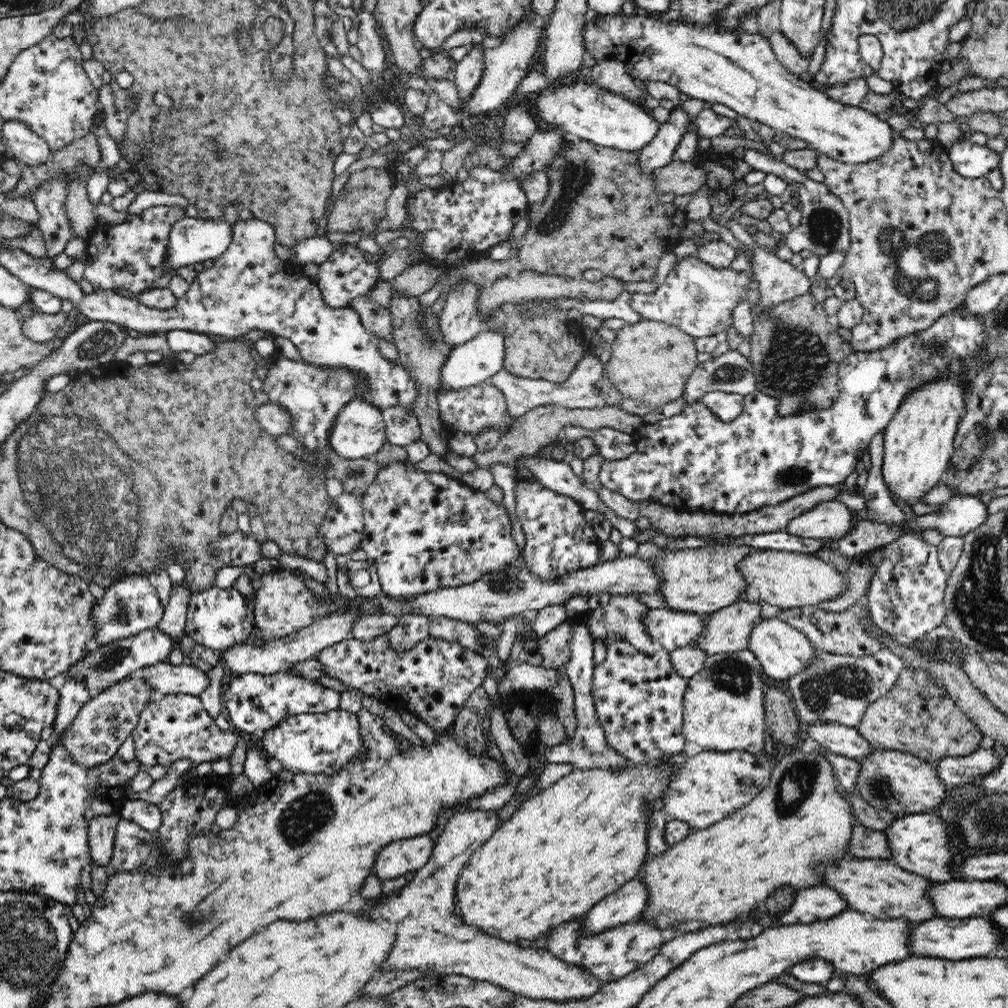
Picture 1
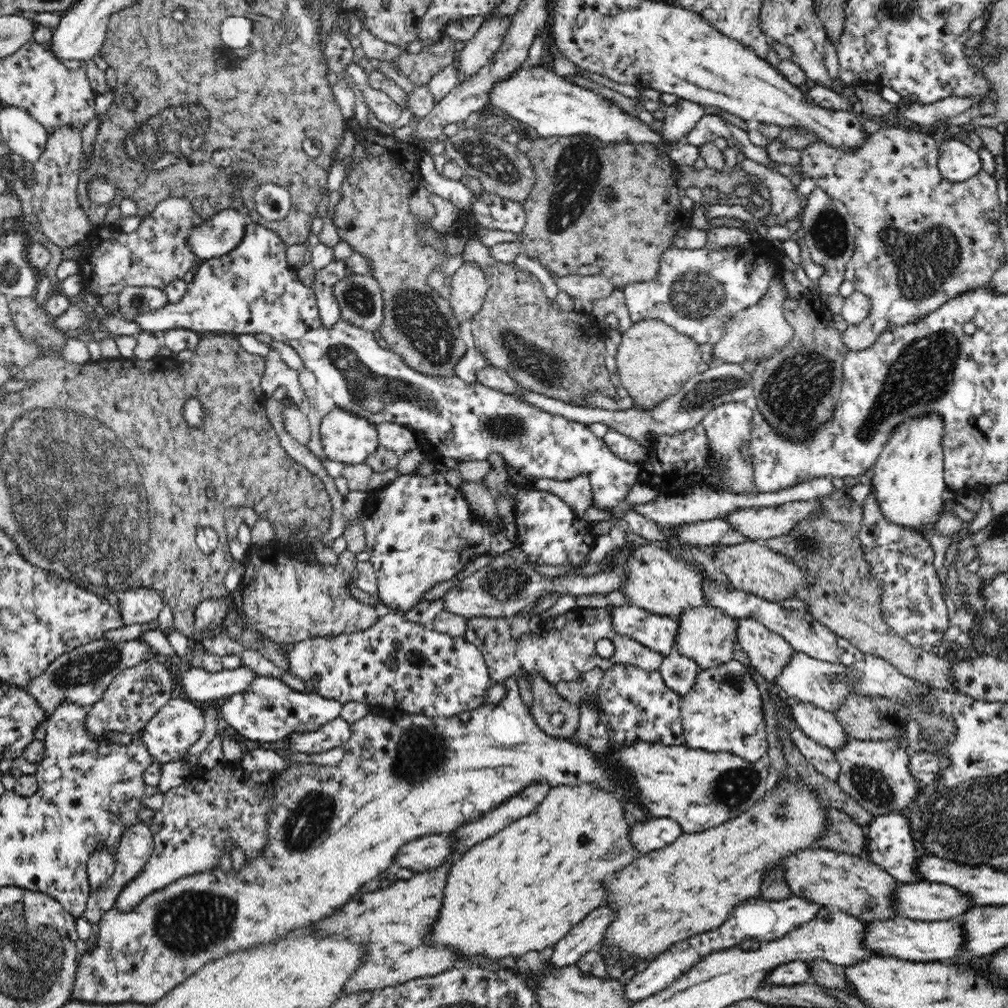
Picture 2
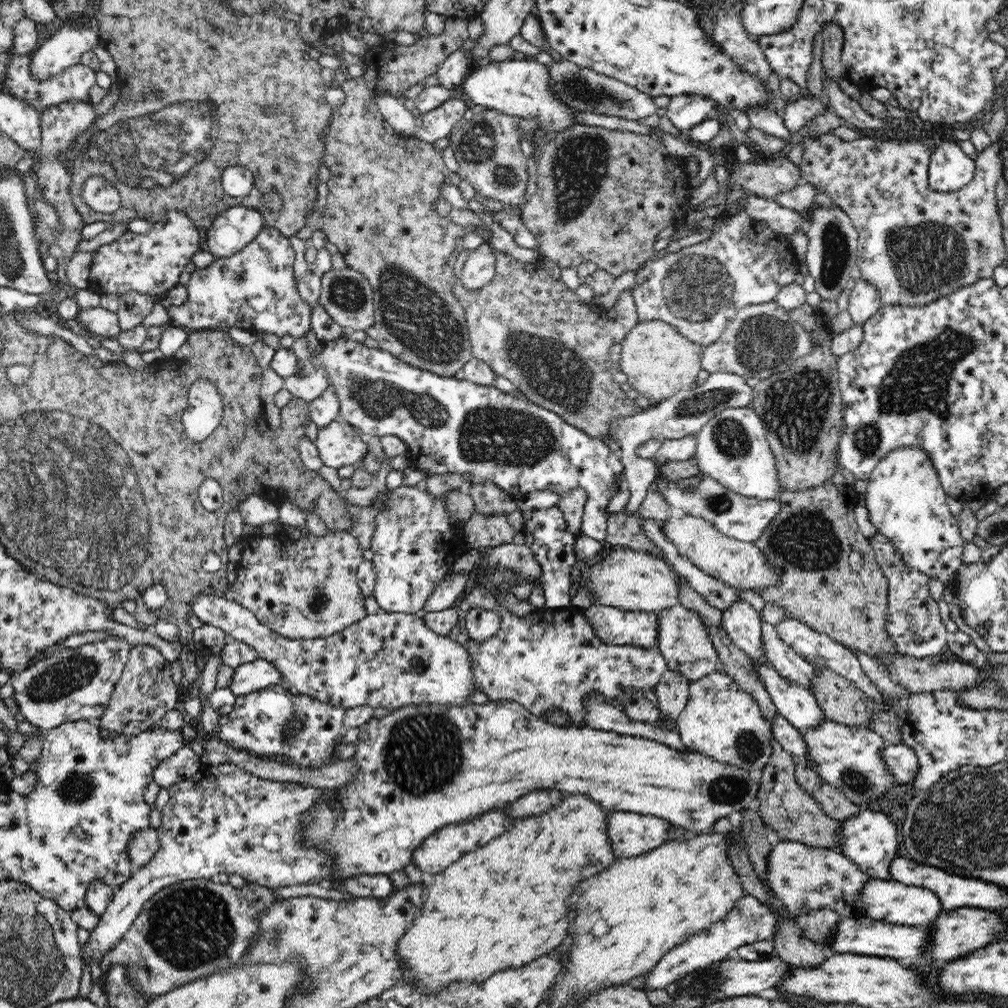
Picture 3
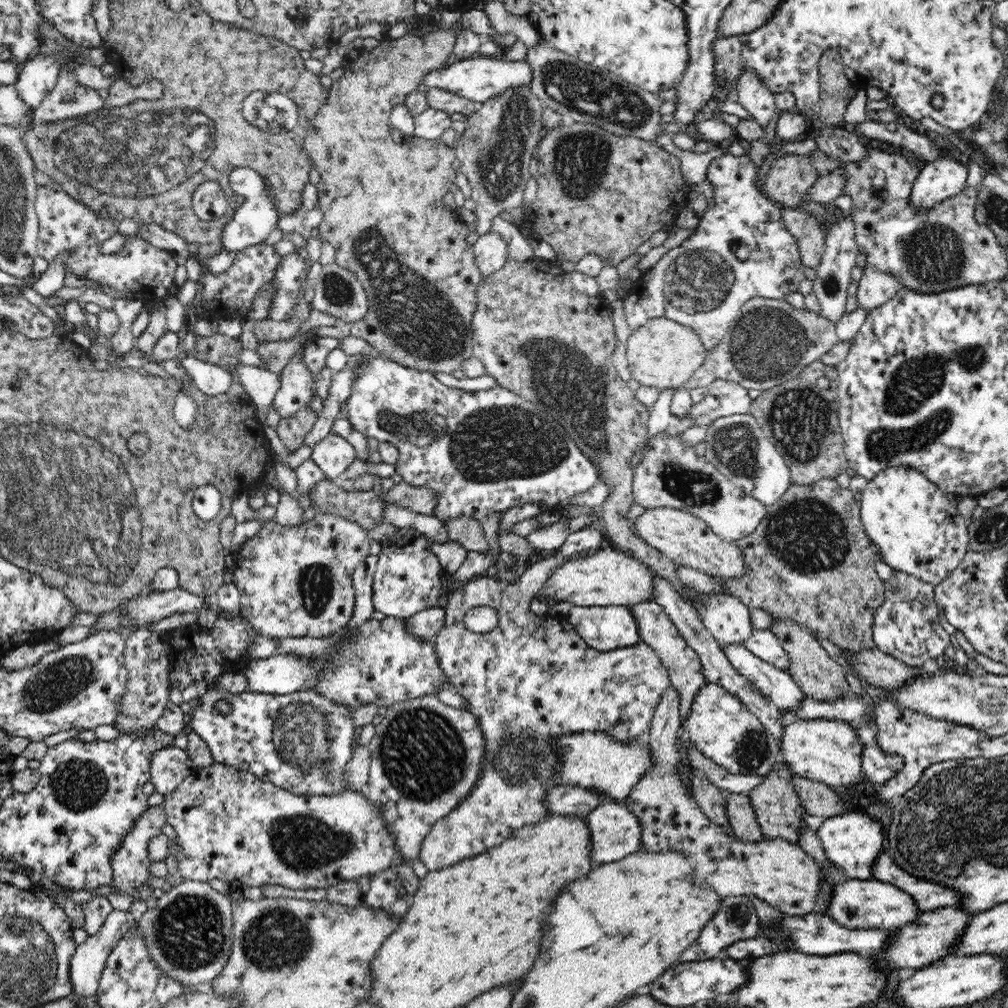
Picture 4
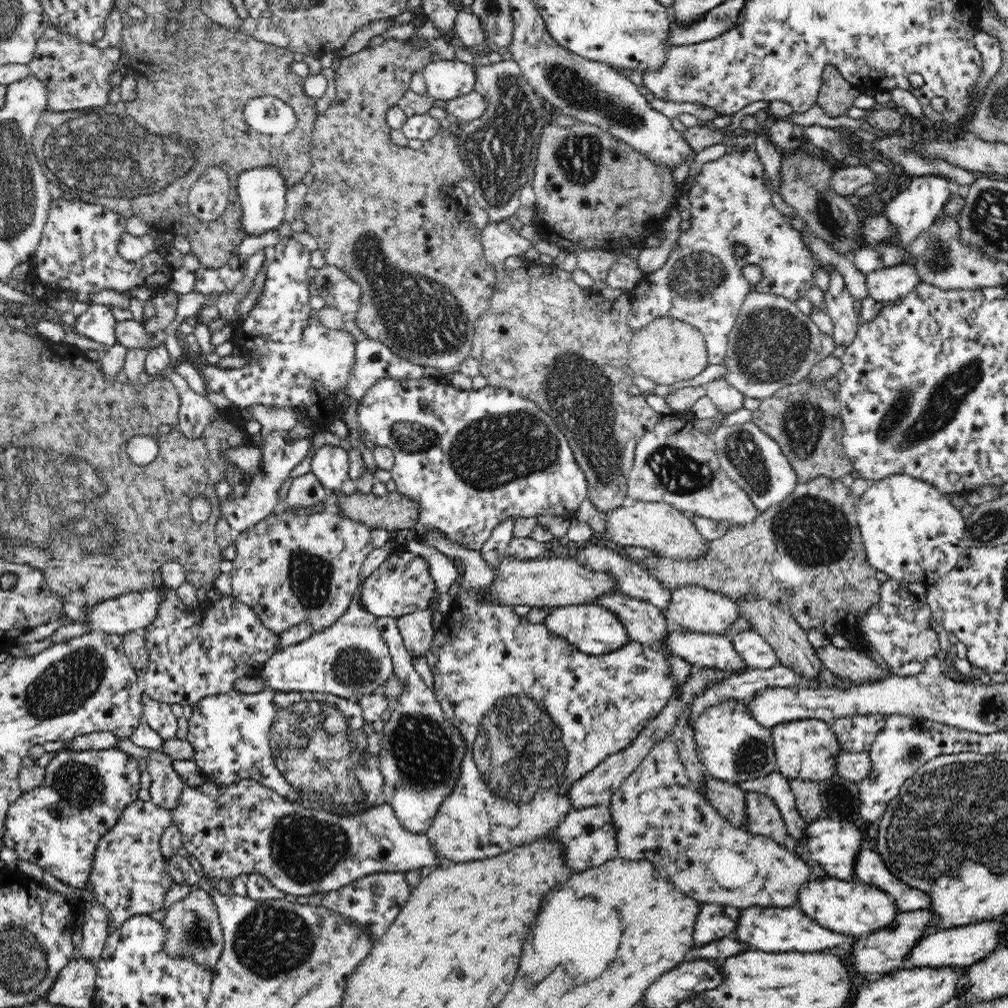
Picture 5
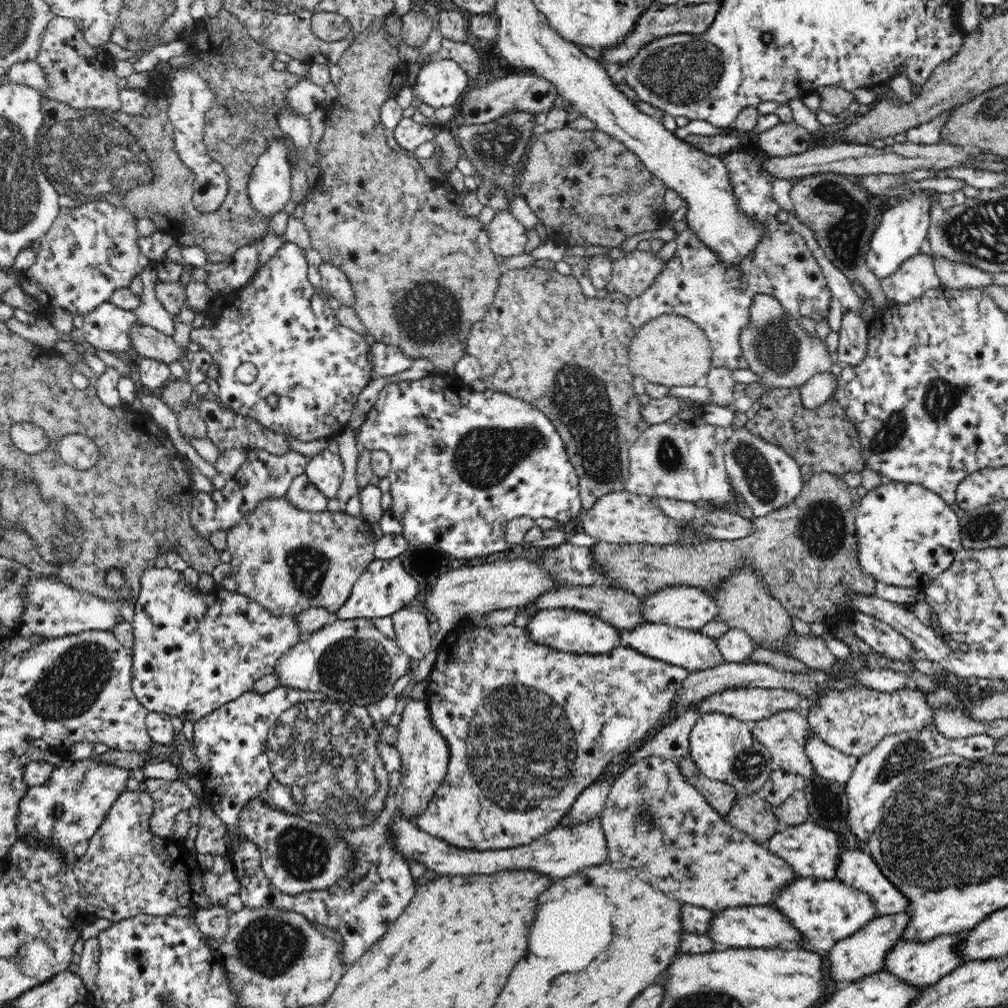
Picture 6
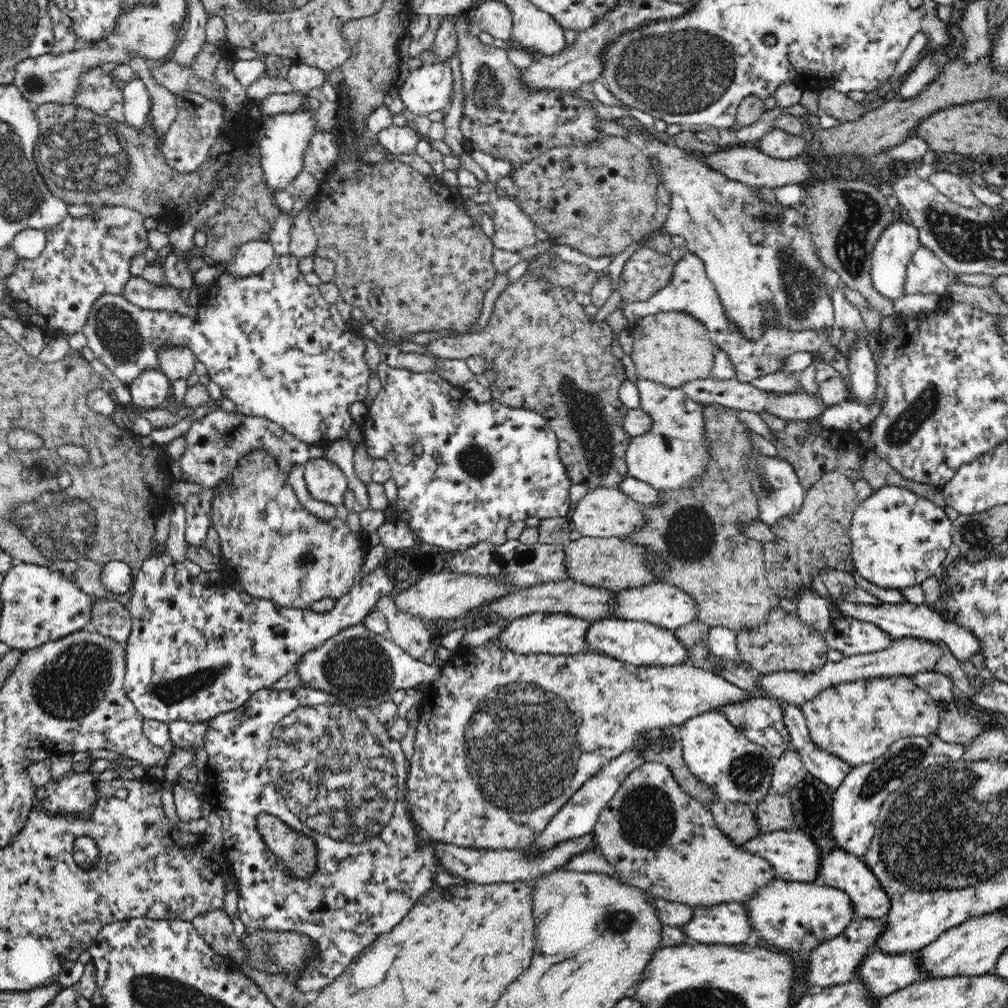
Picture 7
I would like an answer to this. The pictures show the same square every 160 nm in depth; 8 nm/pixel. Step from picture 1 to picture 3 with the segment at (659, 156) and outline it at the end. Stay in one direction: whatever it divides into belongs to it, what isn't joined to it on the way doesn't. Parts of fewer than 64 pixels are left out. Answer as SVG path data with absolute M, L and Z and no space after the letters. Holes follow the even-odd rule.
M682 94L672 97L667 117L681 131L691 130L711 117L715 105L710 97Z

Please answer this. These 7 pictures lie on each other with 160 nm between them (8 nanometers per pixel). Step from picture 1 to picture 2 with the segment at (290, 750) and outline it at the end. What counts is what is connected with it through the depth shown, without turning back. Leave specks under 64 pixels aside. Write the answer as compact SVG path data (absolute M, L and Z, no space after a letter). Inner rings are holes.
M339 717L327 722L319 731L291 734L289 744L297 752L320 754L334 746L343 746L350 734L351 724Z

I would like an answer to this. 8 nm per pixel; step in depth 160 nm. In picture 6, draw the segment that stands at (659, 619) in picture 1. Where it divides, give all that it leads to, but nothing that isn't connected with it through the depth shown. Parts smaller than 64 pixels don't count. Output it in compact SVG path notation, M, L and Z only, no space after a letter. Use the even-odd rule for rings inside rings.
M564 609L533 610L530 612L530 618L524 628L531 642L560 652L602 654L608 650L621 647L619 630L590 613Z

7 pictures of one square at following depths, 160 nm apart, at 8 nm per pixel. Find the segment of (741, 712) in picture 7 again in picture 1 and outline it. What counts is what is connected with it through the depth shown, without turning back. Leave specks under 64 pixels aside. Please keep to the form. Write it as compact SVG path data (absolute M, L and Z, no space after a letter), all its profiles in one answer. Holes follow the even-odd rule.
M872 750L856 760L860 763L856 778L855 794L860 795L868 805L882 810L885 808L899 815L928 813L946 798L947 786L936 777L934 765L914 754L902 750Z

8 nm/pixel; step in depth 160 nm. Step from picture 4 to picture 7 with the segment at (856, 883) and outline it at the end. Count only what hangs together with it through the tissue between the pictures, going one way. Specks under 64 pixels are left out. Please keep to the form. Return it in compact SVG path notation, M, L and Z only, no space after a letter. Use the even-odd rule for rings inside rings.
M770 881L744 902L752 938L762 938L774 950L808 952L838 936L854 920L848 895L818 882Z

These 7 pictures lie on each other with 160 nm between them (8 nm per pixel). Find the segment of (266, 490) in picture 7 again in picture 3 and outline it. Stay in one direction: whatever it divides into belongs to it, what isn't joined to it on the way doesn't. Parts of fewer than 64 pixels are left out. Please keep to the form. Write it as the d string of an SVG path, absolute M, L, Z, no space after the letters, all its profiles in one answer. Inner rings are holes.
M328 529L322 536L304 533L299 539L291 539L283 533L270 536L262 533L247 538L243 545L242 557L236 563L236 582L232 582L232 600L278 635L288 639L328 638L367 615L357 578L365 550L360 548L358 537L348 529Z

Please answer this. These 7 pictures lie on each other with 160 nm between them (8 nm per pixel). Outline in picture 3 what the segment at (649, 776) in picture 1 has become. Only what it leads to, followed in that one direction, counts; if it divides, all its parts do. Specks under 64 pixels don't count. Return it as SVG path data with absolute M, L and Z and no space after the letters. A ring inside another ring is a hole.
M578 793L566 794L566 797L548 812L540 816L518 818L504 834L493 838L486 846L479 848L480 850L474 850L474 852L466 854L454 864L435 874L434 883L424 890L420 914L416 914L412 926L408 927L408 930L405 930L396 942L394 953L396 953L396 959L402 965L402 979L400 982L412 985L422 995L437 995L440 991L446 989L451 982L482 983L495 972L520 968L537 958L545 957L556 946L560 946L568 932L570 920L574 919L574 904L577 898L576 895L572 896L572 890L575 890L577 884L580 884L583 880L602 872L608 864L612 864L617 859L614 857L604 826L606 826L606 811L602 808L602 805L588 796Z

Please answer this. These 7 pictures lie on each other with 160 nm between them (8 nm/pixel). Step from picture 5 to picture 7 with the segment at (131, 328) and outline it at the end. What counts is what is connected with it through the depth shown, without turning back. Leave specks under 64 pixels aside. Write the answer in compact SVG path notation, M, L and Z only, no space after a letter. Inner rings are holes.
M162 346L158 348L161 371L170 382L184 379L194 374L197 358L188 347Z

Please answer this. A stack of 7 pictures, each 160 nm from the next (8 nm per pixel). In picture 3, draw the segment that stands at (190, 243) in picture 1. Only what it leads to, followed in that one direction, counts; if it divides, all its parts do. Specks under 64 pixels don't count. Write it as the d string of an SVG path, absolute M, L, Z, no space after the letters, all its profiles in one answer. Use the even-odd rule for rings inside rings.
M248 206L230 207L211 226L207 250L220 258L240 252L266 228L262 211Z

